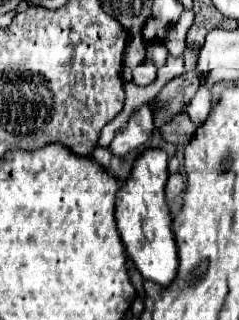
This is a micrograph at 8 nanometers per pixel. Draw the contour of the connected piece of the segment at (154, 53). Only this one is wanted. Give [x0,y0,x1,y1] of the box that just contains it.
[147,44,167,68]

